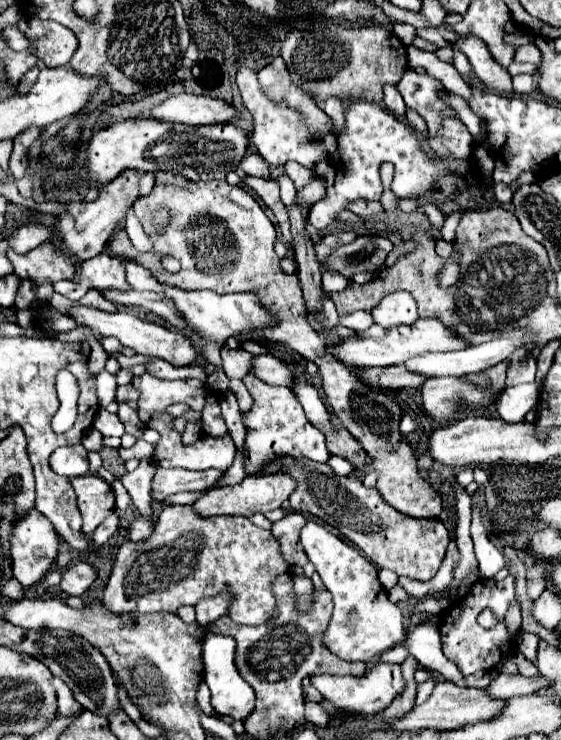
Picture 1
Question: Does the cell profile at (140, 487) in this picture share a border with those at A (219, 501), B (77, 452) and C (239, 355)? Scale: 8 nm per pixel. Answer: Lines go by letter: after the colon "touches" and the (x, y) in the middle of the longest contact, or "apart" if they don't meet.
A: apart
B: apart
C: apart

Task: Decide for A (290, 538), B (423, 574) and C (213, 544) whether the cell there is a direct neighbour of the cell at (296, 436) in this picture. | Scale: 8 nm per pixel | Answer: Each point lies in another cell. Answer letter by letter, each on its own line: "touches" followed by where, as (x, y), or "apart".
A: apart
B: touches (294, 458)
C: apart

